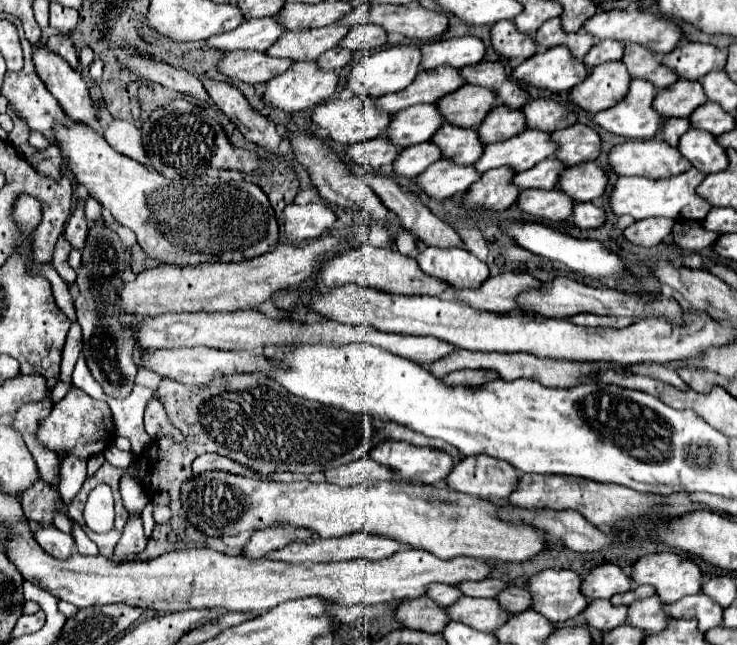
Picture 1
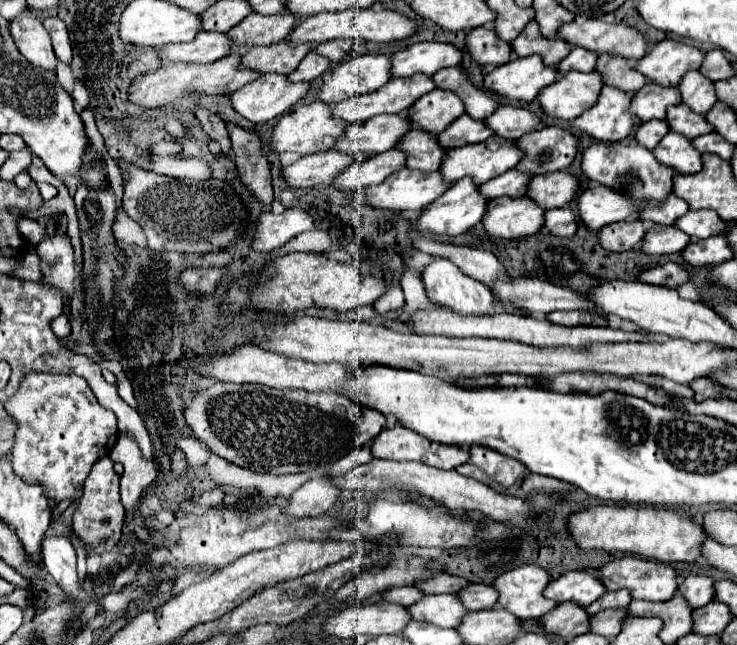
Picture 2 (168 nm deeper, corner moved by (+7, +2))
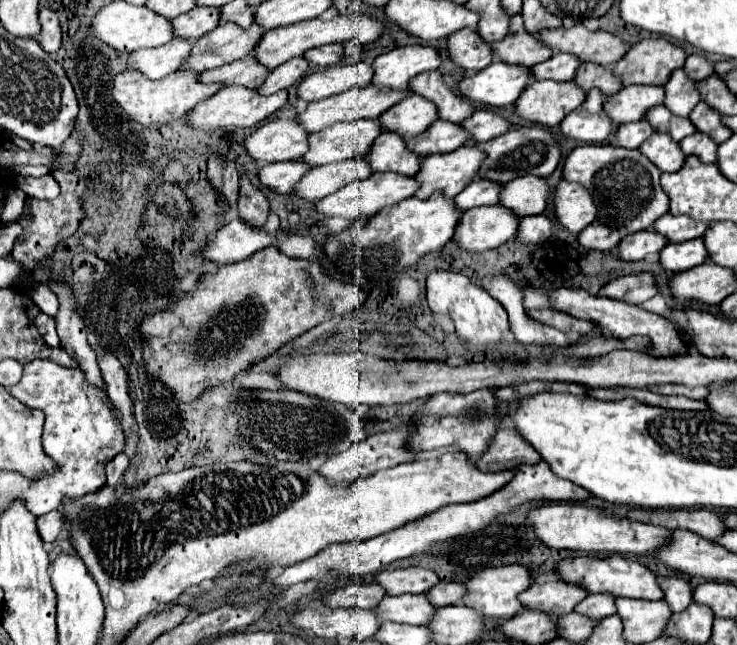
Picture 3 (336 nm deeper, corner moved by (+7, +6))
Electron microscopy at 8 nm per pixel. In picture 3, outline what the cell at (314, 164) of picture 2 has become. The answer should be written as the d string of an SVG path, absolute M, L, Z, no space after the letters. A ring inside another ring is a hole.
M284 161L284 163L266 163L260 169L260 181L276 193L292 193L296 183L310 171L306 161Z

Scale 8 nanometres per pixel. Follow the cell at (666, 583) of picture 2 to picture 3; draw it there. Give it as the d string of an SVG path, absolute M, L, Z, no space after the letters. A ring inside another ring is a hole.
M610 555L606 559L598 559L598 557L564 559L564 561L560 561L558 571L560 571L562 579L574 581L578 585L586 585L586 589L590 593L612 593L616 597L650 599L650 601L664 599L664 591L660 589L658 577L646 565L640 565L638 561L622 557L622 555Z

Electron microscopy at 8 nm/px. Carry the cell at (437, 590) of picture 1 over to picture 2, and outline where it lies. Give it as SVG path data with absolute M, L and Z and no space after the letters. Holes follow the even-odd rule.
M412 585L406 587L394 587L394 589L386 589L386 593L382 595L382 601L390 601L390 603L398 603L398 605L412 605L418 599L422 599L422 591L418 591Z

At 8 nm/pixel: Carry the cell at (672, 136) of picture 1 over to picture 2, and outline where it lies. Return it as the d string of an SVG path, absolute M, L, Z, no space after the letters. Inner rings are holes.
M658 119L646 121L646 123L642 123L642 125L638 127L638 131L636 131L636 141L638 141L638 145L642 145L642 147L646 147L646 149L654 149L668 131L670 131L670 129L668 129L668 123L666 123L666 121L658 121Z

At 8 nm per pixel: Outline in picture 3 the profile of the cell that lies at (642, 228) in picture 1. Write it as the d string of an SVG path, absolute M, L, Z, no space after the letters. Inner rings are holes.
M592 223L578 235L578 241L586 249L614 251L618 247L618 243L622 241L622 235L614 227L608 227L608 225L602 225L602 223Z

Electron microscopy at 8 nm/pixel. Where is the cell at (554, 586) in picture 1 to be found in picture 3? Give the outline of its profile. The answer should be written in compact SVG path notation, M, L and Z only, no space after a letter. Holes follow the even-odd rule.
M506 565L506 567L490 567L484 571L478 571L476 575L470 577L470 581L466 581L468 593L464 597L464 605L476 609L478 613L486 615L486 617L494 617L494 619L510 619L514 615L518 615L520 611L524 611L526 607L518 601L518 593L526 591L532 583L532 575L530 569L526 565Z

